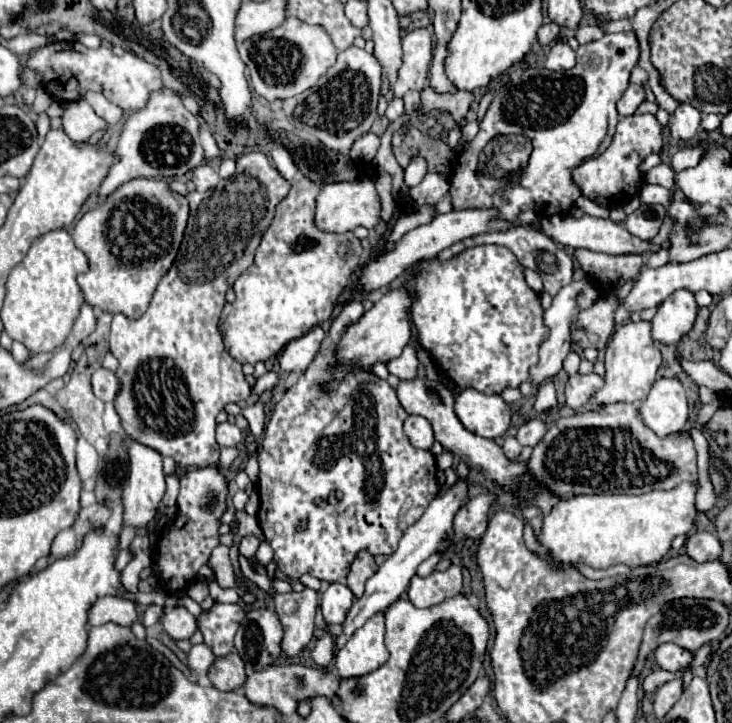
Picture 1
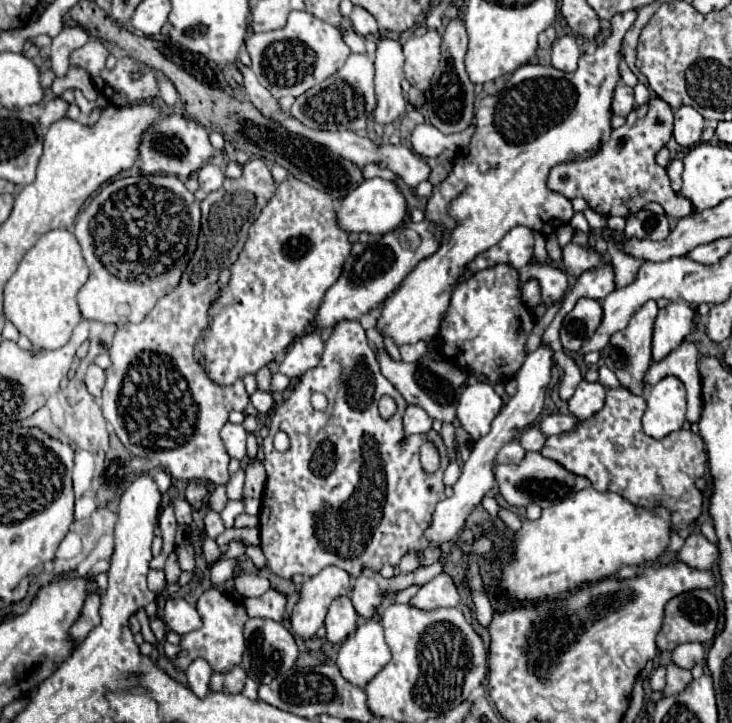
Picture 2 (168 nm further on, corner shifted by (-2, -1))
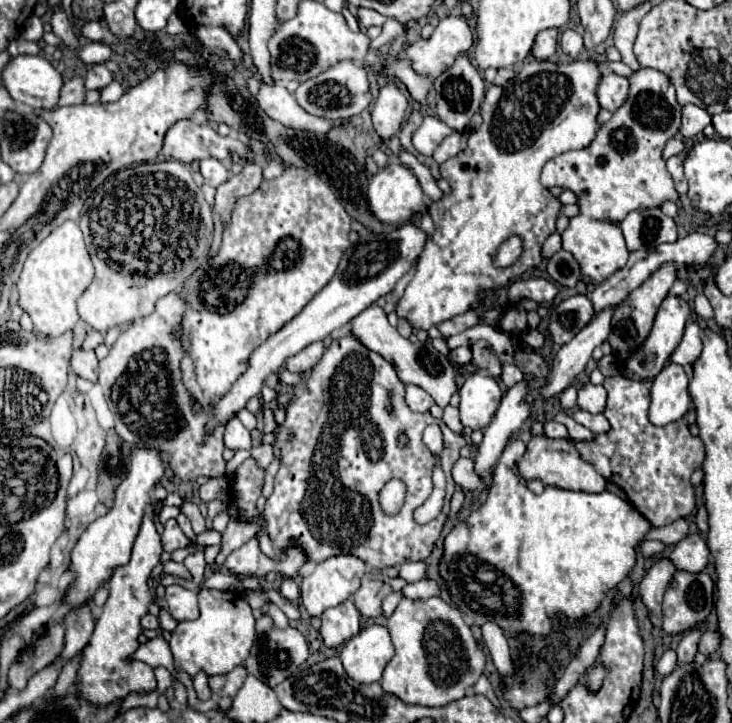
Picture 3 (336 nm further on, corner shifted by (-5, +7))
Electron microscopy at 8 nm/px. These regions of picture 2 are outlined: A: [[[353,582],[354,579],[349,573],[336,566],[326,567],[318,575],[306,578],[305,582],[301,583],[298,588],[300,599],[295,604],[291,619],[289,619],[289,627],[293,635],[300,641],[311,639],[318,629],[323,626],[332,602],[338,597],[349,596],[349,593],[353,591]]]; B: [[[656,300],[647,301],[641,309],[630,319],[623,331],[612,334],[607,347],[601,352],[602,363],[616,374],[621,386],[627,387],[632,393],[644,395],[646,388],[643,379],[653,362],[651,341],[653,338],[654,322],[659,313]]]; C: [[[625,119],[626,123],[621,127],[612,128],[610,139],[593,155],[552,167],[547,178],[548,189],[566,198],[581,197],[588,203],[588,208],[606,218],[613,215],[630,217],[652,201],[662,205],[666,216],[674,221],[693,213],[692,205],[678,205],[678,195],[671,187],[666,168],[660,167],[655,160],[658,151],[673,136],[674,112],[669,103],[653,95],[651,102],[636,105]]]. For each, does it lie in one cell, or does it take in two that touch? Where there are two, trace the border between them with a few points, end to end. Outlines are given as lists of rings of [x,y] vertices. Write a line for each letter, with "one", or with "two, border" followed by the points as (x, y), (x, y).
A: one
B: one
C: one

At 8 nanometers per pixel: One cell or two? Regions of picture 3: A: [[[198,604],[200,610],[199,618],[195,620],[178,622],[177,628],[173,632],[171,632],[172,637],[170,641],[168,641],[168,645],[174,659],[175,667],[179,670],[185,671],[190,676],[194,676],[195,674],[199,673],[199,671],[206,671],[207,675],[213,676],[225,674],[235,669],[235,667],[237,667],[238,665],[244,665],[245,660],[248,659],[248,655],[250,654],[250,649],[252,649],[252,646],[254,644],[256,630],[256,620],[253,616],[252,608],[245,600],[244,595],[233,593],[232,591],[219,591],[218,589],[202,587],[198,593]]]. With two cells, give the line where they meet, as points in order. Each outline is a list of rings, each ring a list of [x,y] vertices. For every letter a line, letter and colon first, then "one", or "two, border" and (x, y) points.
A: one

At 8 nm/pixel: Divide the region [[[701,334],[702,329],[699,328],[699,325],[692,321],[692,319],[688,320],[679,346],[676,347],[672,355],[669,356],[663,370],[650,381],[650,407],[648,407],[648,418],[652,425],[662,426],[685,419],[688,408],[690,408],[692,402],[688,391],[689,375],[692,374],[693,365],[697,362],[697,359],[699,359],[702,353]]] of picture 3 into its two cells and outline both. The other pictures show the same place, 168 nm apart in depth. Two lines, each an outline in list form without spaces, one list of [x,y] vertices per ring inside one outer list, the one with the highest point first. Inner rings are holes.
[[[692,319],[688,320],[679,346],[669,356],[667,364],[676,363],[676,365],[681,365],[681,367],[684,367],[685,372],[691,375],[693,365],[702,353],[701,334],[702,329],[699,328],[699,325]]]
[[[676,363],[666,364],[650,381],[648,418],[652,425],[662,426],[685,419],[692,402],[688,381],[688,372]]]

